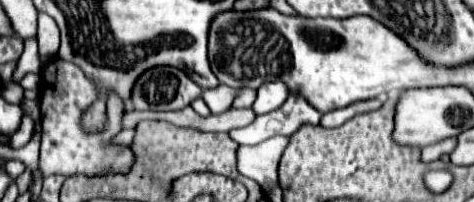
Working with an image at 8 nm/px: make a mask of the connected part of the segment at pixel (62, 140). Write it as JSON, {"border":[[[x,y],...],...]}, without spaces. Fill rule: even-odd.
{"border":[[[51,58],[41,68],[41,84],[39,84],[39,108],[41,108],[41,158],[39,168],[43,176],[51,174],[63,174],[63,176],[75,176],[75,174],[87,174],[87,176],[105,176],[105,174],[129,174],[129,170],[135,164],[135,154],[129,146],[111,144],[111,140],[123,130],[121,118],[125,112],[123,100],[109,90],[107,94],[107,126],[101,134],[89,134],[82,130],[81,112],[93,104],[99,98],[97,84],[85,74],[73,66],[71,62],[65,62],[61,58]]]}

